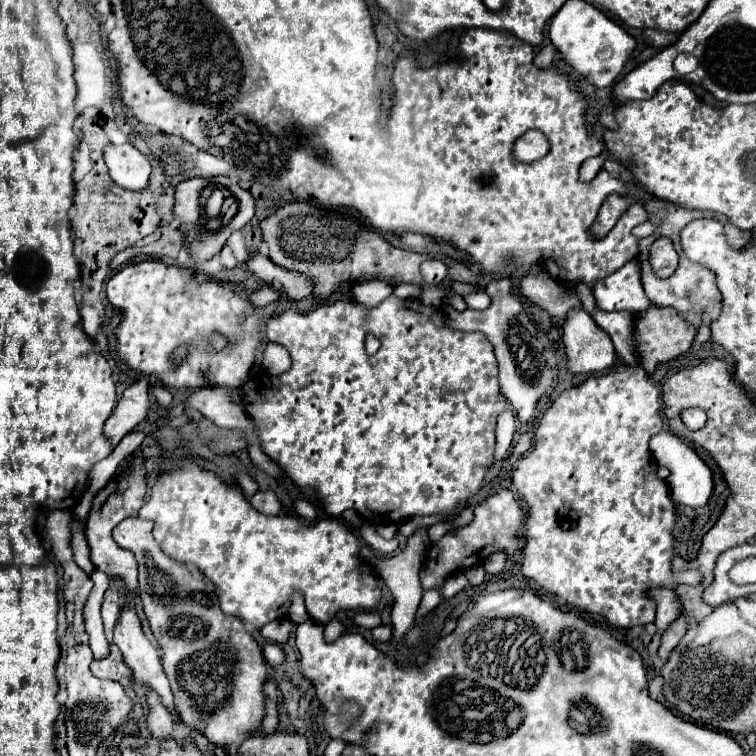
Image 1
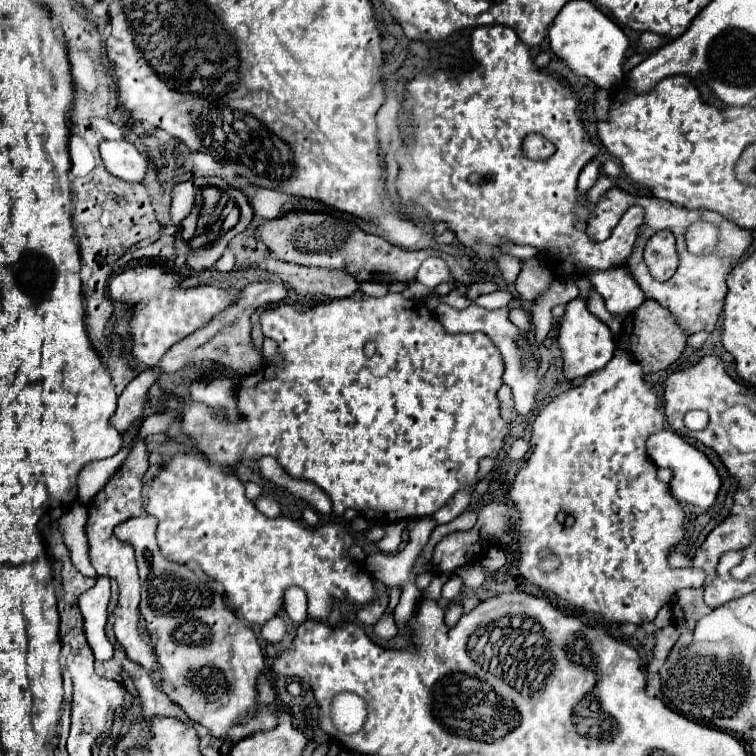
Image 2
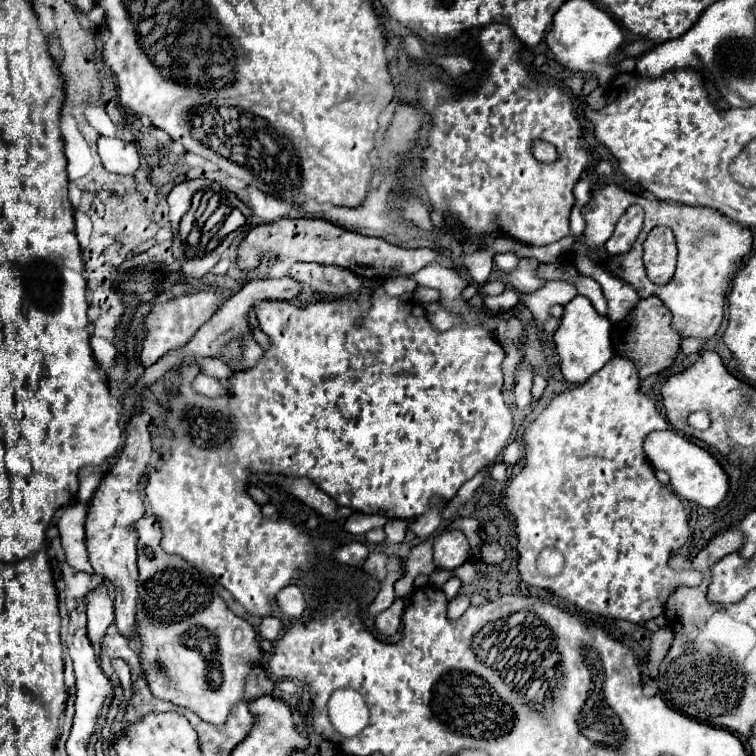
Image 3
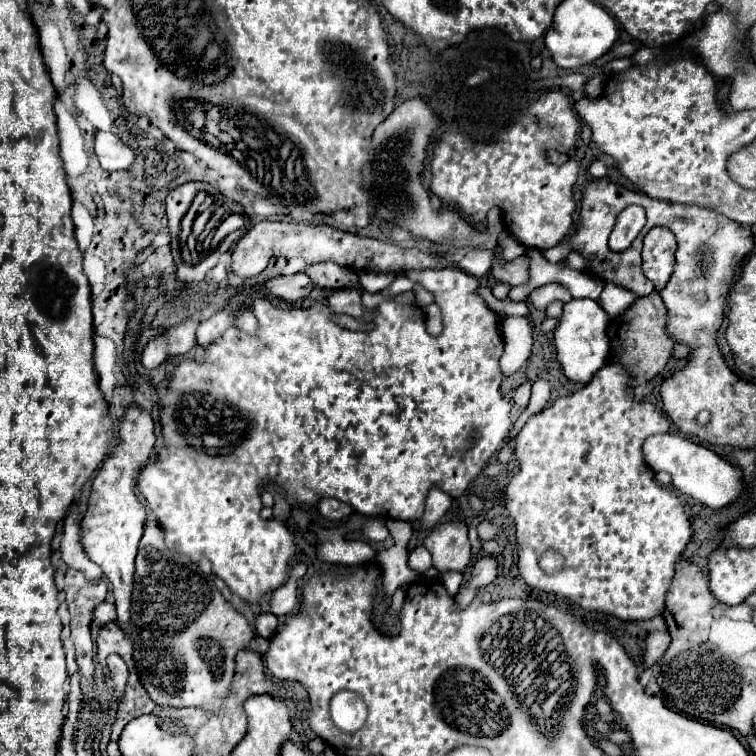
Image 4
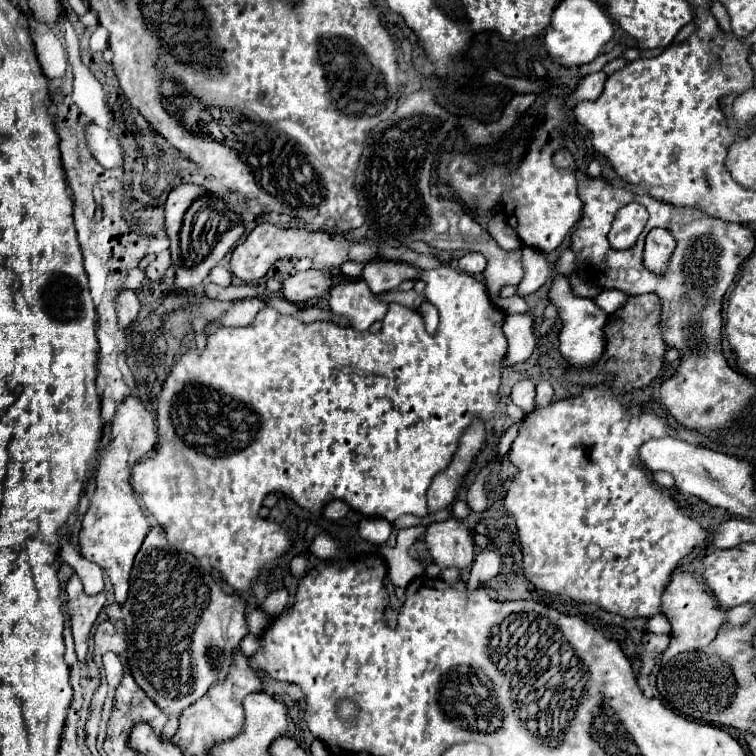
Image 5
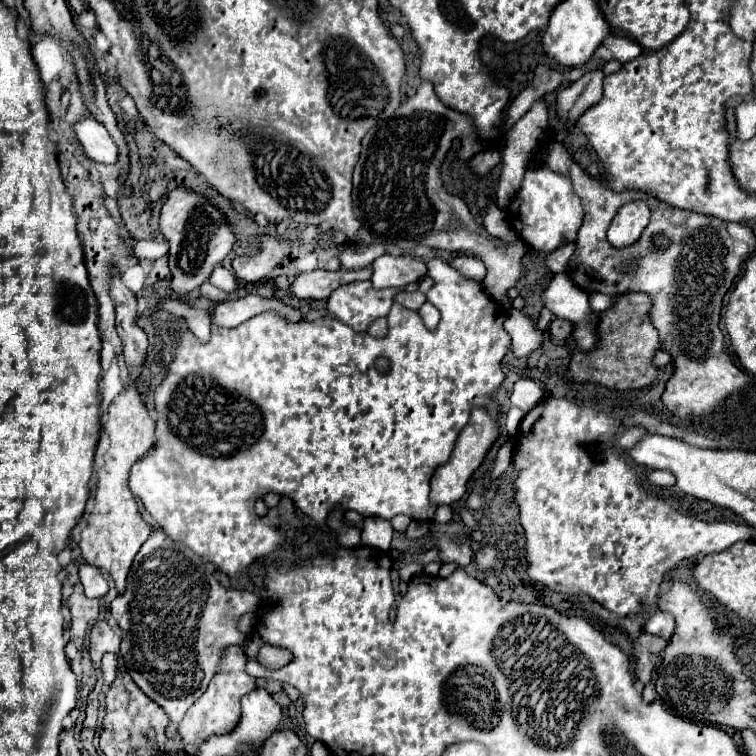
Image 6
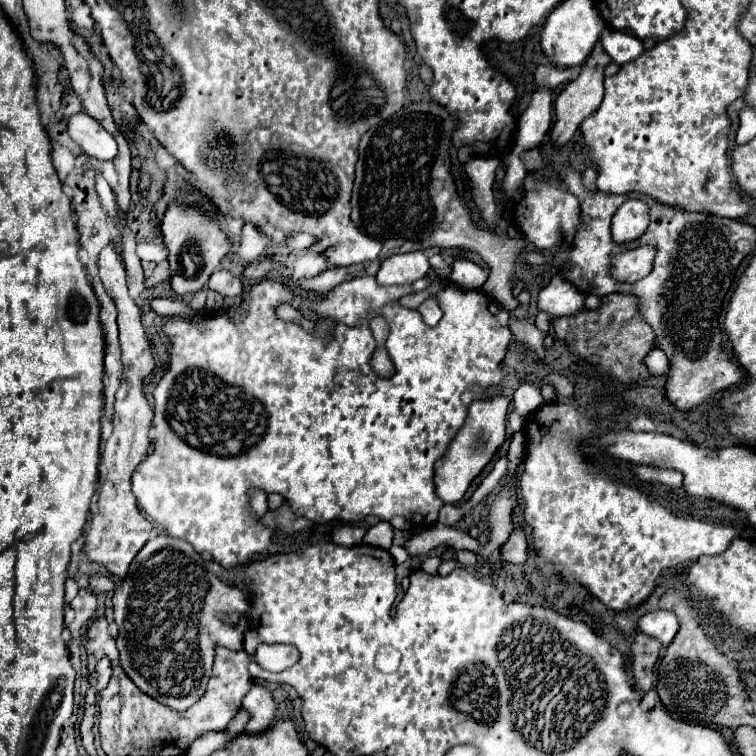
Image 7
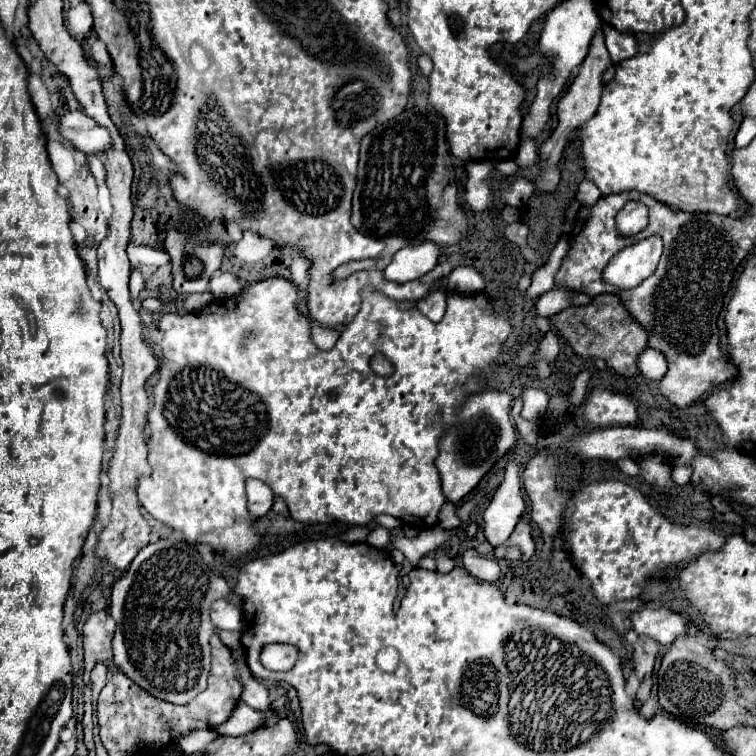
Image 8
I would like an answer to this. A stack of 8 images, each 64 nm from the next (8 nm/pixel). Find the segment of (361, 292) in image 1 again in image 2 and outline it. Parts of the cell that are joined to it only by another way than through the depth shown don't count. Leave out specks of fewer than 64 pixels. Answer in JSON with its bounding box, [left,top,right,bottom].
[360,282,388,296]

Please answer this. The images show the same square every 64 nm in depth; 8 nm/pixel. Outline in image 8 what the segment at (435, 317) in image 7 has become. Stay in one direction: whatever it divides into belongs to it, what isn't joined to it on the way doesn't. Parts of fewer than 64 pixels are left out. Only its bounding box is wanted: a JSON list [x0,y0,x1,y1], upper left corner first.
[418,290,446,322]

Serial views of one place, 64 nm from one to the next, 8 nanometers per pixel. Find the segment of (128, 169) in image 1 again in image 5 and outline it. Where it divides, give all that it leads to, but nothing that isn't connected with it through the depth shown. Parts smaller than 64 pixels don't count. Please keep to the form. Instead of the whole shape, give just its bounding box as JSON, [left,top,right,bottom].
[84,124,124,168]

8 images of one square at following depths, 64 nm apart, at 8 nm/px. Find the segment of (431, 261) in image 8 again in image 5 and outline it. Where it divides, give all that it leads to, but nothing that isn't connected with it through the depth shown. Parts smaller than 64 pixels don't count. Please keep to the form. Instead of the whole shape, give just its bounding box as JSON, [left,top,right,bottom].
[362,260,422,294]

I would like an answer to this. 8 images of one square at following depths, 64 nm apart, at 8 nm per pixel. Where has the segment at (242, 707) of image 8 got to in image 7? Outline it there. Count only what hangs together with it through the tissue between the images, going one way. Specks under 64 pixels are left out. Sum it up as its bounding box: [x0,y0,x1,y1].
[225,708,249,736]

